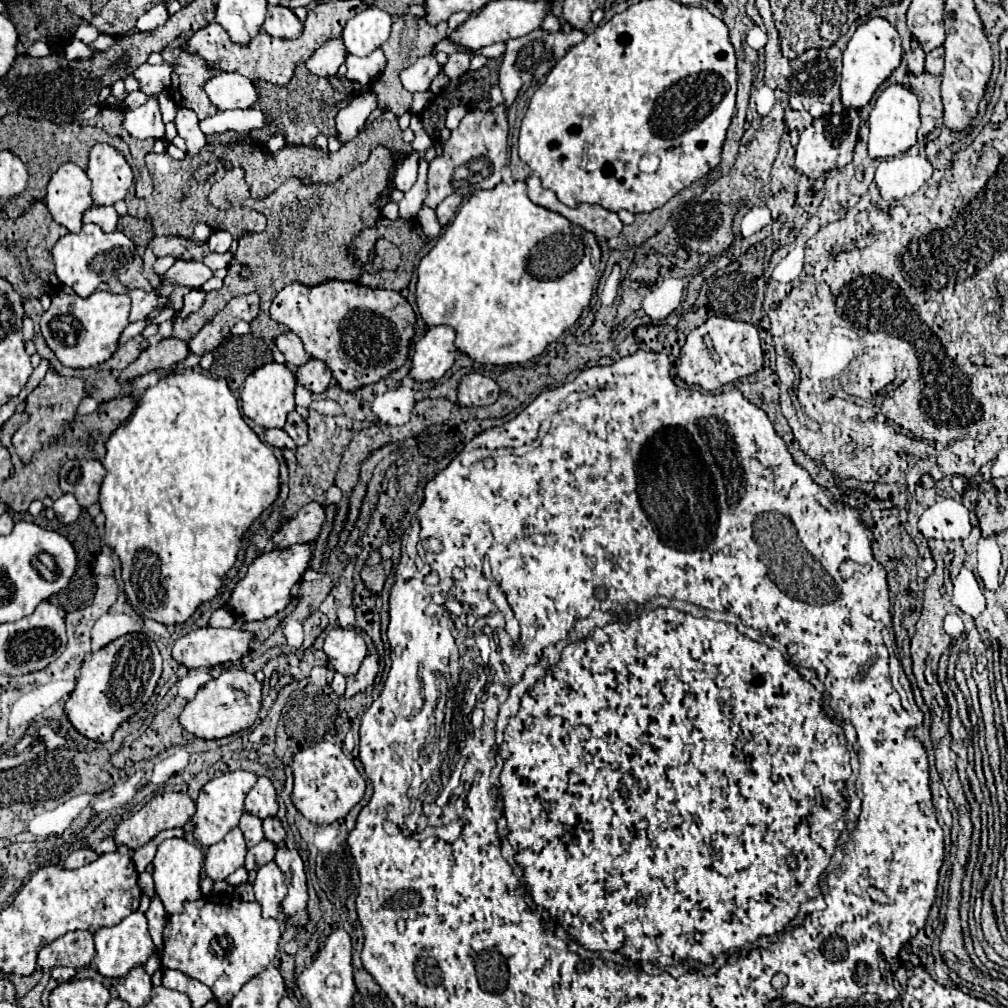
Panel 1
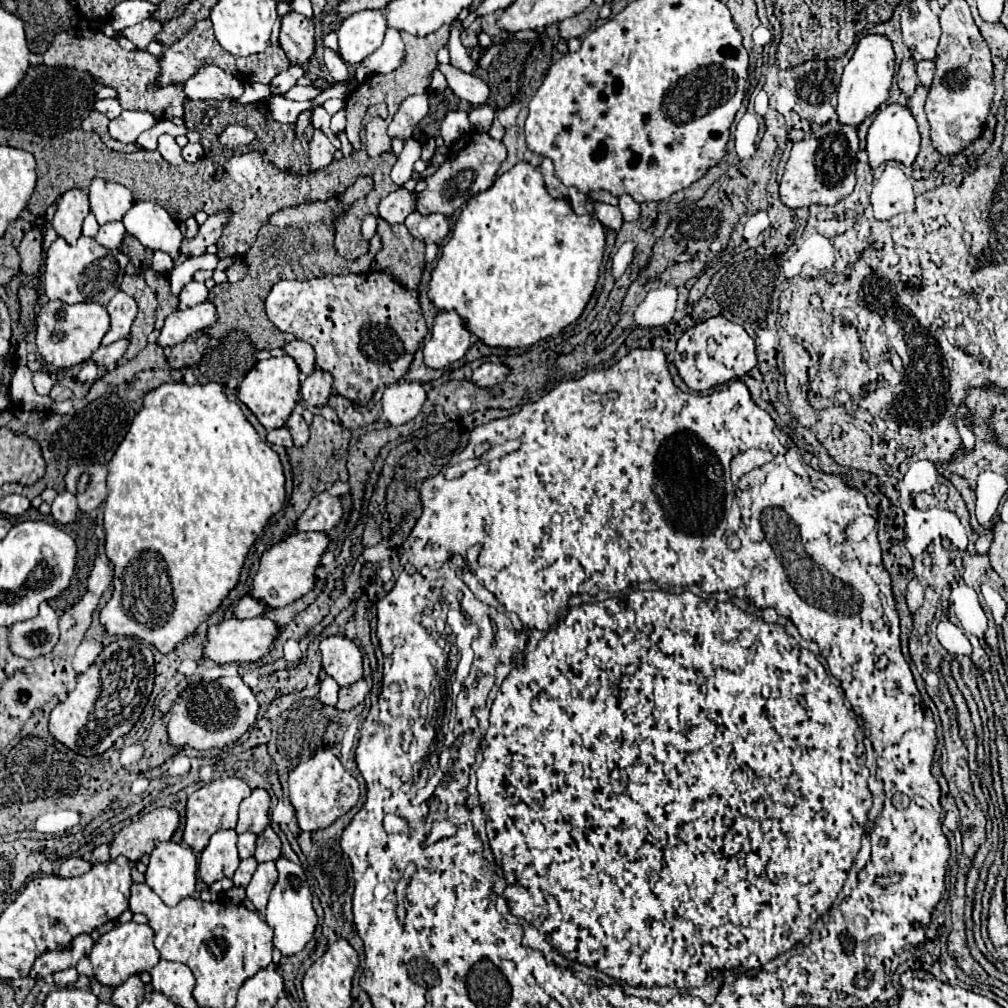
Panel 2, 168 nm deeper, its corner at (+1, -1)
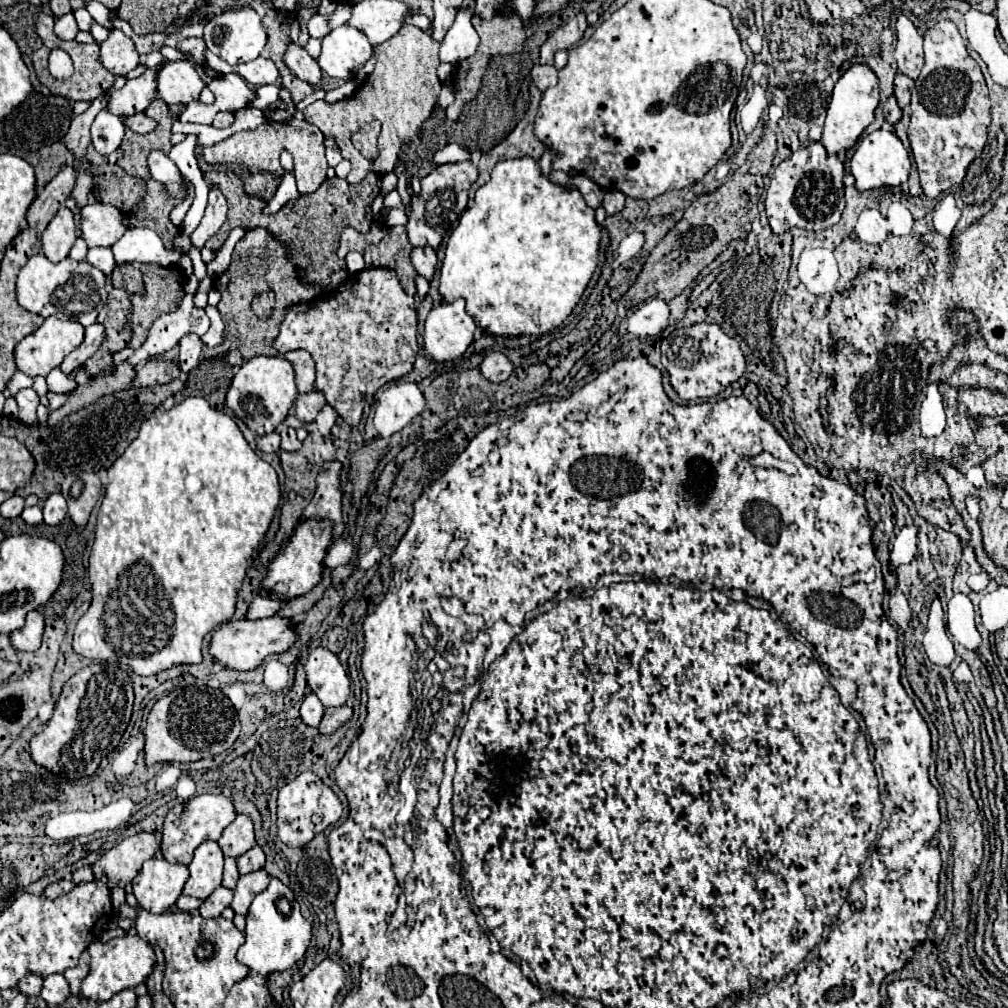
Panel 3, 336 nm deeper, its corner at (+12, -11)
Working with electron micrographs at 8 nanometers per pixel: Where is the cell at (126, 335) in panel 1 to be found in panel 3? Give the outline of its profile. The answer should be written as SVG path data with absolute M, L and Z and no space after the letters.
M52 369L46 379L48 379L48 387L50 387L52 393L70 395L70 393L76 389L76 381L74 381L72 377L64 375L60 369Z

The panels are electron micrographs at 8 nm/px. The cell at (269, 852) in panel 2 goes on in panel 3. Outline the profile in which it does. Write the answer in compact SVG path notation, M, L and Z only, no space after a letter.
M256 845L256 847L252 847L250 851L246 851L244 855L240 855L240 859L236 861L238 873L240 873L240 875L246 875L246 873L252 873L252 871L258 871L258 869L264 867L264 861L266 861L264 851Z

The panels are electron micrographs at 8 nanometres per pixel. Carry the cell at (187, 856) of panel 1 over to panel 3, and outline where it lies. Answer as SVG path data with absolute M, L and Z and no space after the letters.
M148 859L138 877L132 881L134 897L148 913L166 913L180 897L186 879L186 865L172 865L166 859Z

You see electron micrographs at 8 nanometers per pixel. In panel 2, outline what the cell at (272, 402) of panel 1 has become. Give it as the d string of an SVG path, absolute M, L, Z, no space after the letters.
M289 355L259 361L239 385L237 397L247 405L247 409L259 419L265 429L279 429L285 425L287 417L299 401L299 367Z

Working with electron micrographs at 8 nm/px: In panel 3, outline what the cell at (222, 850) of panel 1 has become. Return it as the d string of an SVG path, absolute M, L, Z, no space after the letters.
M204 841L196 851L194 859L188 865L190 877L184 885L184 895L206 899L222 883L222 863L224 855L216 841Z

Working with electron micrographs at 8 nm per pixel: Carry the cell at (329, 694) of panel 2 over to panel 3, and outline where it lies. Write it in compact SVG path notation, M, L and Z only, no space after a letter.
M308 693L302 701L302 707L300 707L300 719L308 725L308 727L318 727L320 725L320 719L324 715L324 707L320 703L320 699L316 699L316 695Z

